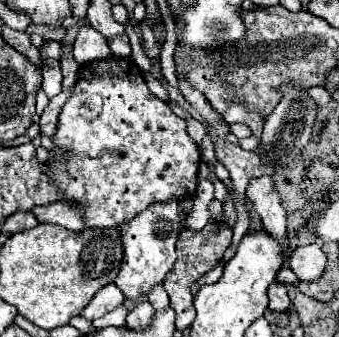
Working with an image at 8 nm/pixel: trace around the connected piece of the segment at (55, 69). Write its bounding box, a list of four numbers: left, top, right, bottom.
[43,60,61,98]

